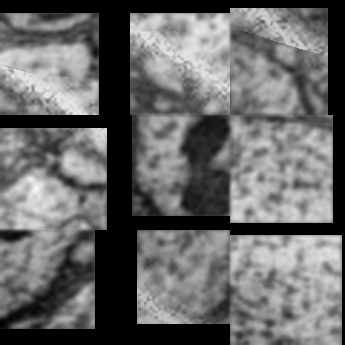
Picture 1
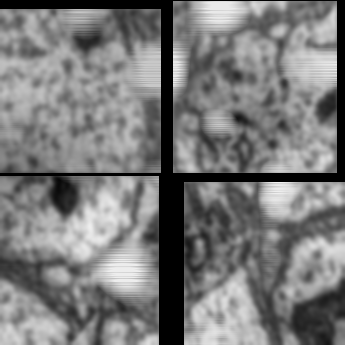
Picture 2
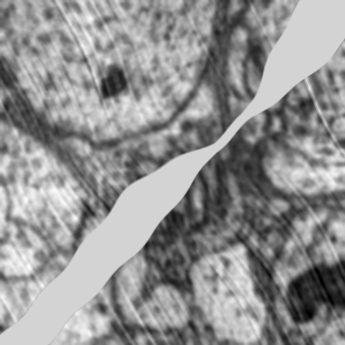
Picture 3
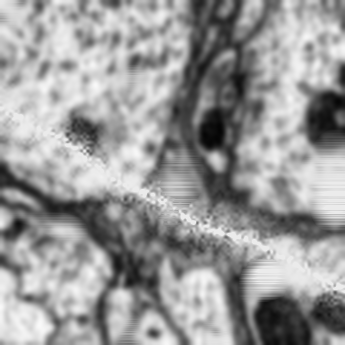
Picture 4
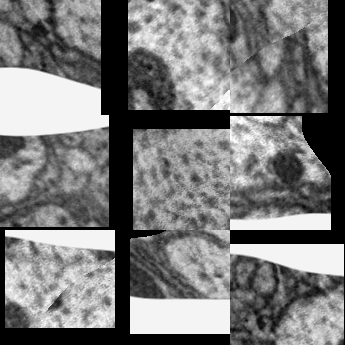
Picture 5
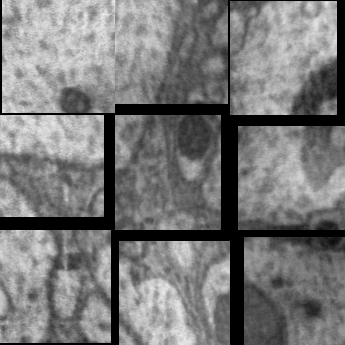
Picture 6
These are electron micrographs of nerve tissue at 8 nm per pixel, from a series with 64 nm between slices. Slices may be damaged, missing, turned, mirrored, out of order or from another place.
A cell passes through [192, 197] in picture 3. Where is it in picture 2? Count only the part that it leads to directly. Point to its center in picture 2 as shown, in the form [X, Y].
[199, 246]

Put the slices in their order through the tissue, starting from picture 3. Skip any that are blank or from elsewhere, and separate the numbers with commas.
3, 2, 1, 4, 5, 6

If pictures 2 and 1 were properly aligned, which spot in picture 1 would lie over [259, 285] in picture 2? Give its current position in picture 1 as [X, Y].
[5, 35]

